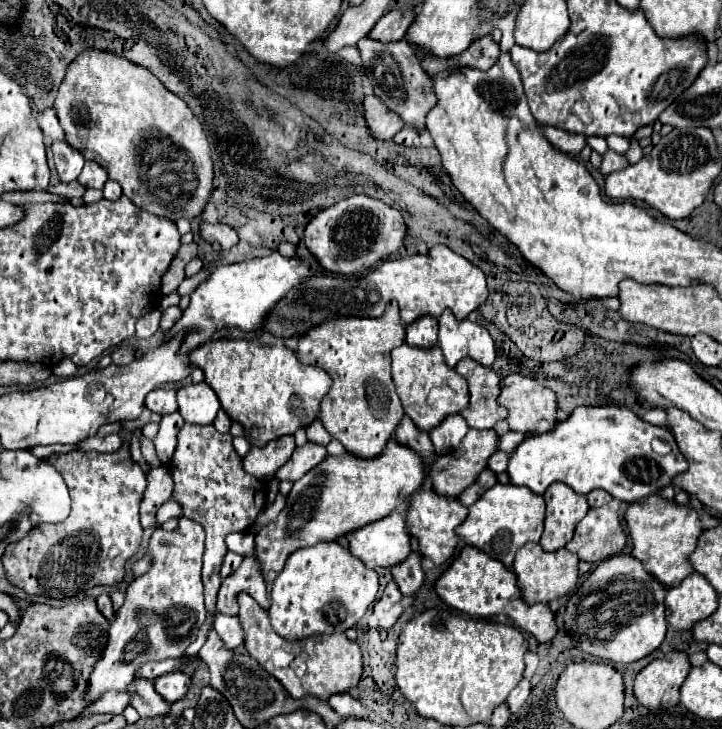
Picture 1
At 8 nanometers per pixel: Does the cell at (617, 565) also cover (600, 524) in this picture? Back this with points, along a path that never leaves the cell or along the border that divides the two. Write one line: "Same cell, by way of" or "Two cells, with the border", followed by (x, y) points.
Two cells, with the border (595, 565), (599, 564), (601, 561), (604, 561), (605, 559), (608, 559), (609, 557), (613, 557), (613, 555), (621, 554)

